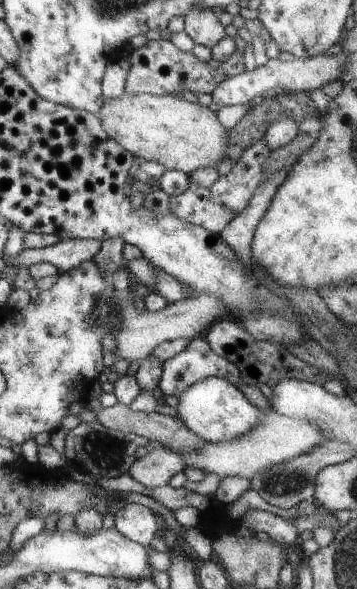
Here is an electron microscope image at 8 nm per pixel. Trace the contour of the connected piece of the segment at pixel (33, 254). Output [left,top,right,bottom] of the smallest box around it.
[17,239,103,272]

